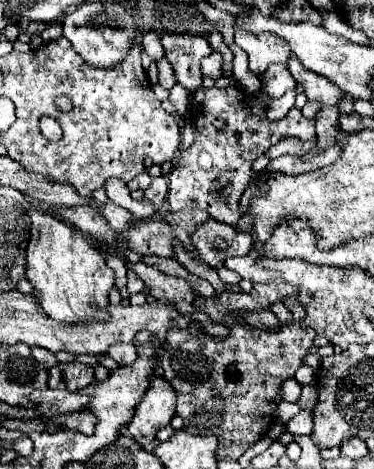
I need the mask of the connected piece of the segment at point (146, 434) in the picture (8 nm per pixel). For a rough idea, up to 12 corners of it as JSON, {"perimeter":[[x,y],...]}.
{"perimeter":[[153,377],[127,425],[141,447],[175,415],[173,387]]}

